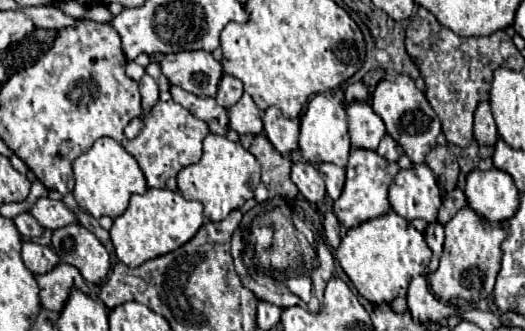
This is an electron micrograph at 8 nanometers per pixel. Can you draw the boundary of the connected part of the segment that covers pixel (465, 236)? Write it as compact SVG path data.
M470 206L458 210L452 216L452 220L444 226L444 232L446 232L446 242L444 242L444 252L440 256L440 266L434 274L428 276L432 292L444 302L462 298L478 304L482 300L488 300L488 296L494 290L496 274L500 270L500 260L502 260L500 244L506 238L506 232L502 228L490 226Z

